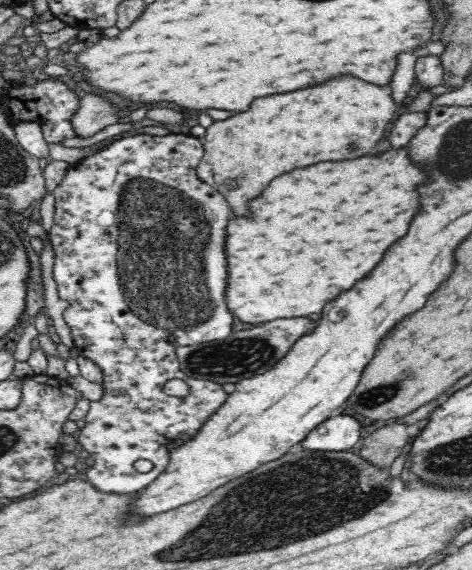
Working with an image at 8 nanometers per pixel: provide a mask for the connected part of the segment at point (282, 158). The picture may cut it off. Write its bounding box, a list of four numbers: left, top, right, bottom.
[196,76,398,216]

